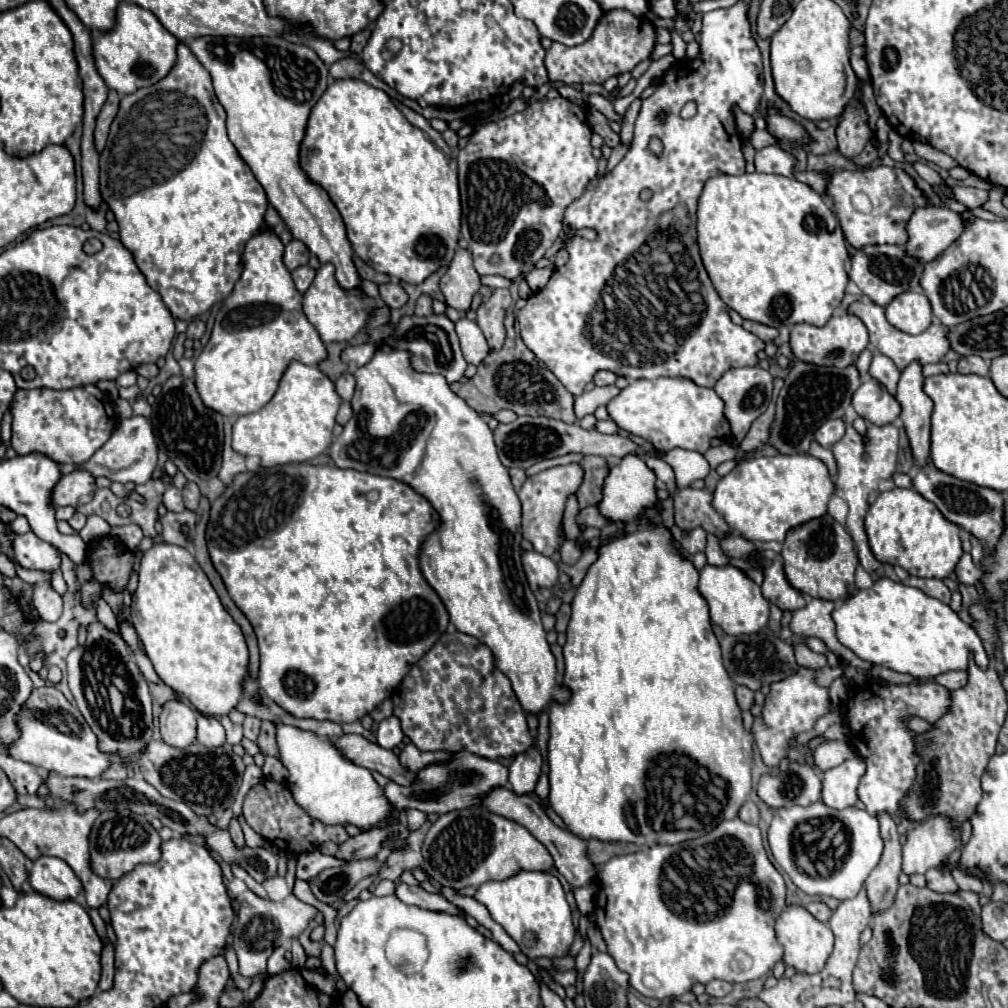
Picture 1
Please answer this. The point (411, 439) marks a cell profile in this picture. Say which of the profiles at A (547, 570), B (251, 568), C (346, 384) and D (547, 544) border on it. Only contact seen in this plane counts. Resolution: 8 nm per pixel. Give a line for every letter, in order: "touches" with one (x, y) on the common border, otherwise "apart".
A: touches (525, 573)
B: touches (425, 537)
C: touches (355, 385)
D: touches (521, 514)

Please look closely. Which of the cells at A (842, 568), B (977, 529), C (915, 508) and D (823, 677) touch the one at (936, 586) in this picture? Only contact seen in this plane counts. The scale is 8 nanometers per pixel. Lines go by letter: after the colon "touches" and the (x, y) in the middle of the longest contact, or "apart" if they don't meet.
A: apart
B: apart
C: touches (927, 578)
D: apart

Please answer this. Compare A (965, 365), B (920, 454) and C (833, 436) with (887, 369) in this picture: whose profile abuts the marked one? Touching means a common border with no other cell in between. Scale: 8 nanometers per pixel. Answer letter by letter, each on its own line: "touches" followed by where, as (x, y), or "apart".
A: apart
B: touches (897, 383)
C: apart

